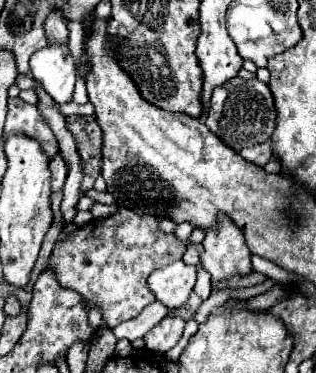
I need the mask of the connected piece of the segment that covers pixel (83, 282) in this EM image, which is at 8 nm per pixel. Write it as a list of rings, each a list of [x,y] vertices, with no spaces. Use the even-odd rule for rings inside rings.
[[[130,209],[118,211],[106,219],[94,219],[68,235],[68,241],[56,243],[48,267],[58,275],[60,285],[78,291],[90,305],[100,303],[108,327],[134,319],[144,307],[156,301],[146,279],[154,269],[180,261],[186,247],[174,235],[160,231],[156,217],[136,215]]]

